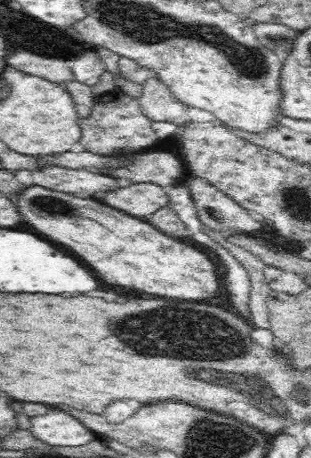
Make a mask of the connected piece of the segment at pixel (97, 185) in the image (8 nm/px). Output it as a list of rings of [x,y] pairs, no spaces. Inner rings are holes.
[[[47,164],[31,171],[33,183],[49,189],[49,191],[59,191],[59,193],[75,193],[75,196],[93,195],[99,191],[111,191],[117,187],[129,185],[129,181],[115,181],[105,175],[89,173],[89,171],[79,171],[79,169],[69,169],[67,167],[57,167],[57,165]]]

